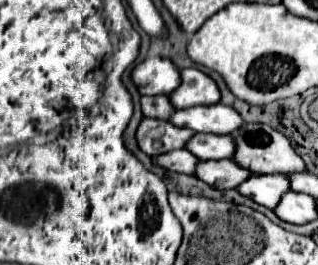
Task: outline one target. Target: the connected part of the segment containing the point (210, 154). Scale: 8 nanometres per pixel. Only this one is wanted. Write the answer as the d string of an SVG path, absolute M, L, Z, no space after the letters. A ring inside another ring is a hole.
M195 133L185 143L185 149L203 161L227 159L227 157L231 157L231 151L235 151L235 143L231 143L229 135L199 135L199 133Z

